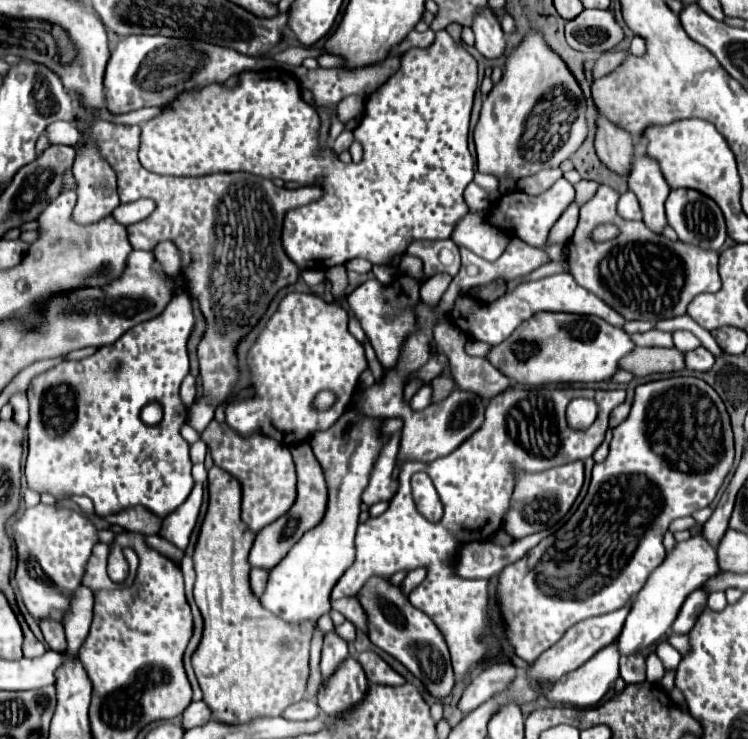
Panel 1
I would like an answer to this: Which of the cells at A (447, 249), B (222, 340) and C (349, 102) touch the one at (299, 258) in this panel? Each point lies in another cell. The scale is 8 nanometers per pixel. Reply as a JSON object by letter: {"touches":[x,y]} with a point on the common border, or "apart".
{"A":{"touches":[424,239]},"B":{"touches":[190,175]},"C":{"touches":[363,109]}}

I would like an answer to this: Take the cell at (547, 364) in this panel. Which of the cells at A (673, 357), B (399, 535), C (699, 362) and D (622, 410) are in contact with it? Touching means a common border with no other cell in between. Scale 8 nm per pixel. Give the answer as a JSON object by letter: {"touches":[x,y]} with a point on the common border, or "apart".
{"A":{"touches":[625,356]},"B":{"touches":[549,387]},"C":"apart","D":"apart"}

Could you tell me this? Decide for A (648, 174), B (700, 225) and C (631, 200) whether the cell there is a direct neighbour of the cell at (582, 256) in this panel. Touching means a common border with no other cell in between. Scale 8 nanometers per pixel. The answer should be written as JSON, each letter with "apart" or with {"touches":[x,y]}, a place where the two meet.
{"A":{"touches":[651,228]},"B":{"touches":[697,245]},"C":{"touches":[621,215]}}

